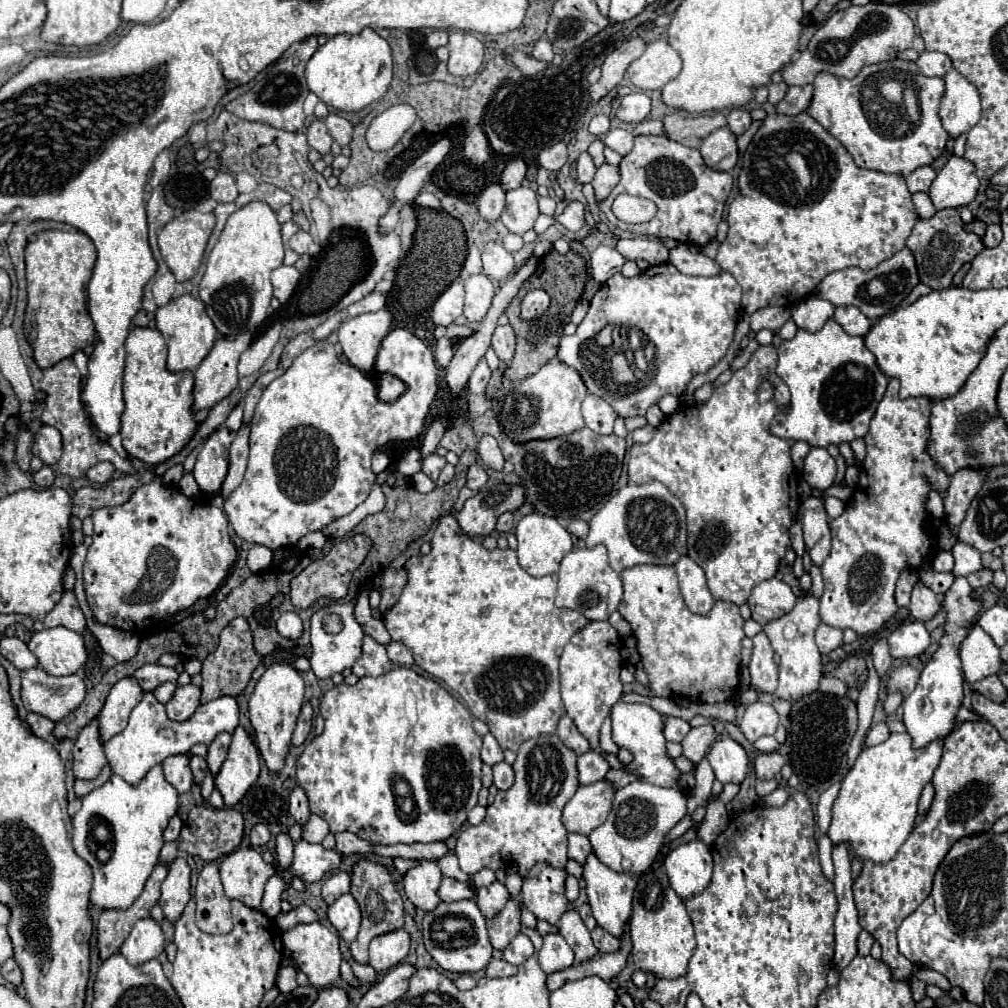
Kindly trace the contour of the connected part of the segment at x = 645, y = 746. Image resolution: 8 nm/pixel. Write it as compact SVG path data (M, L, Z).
M617 702L611 710L611 722L613 722L613 742L619 748L627 748L633 754L633 760L625 764L621 770L609 770L605 780L615 788L623 788L633 780L645 780L655 786L671 786L671 788L681 788L679 786L679 776L681 772L675 768L673 758L667 756L667 740L663 736L663 716L653 710L647 704L627 704L627 702Z

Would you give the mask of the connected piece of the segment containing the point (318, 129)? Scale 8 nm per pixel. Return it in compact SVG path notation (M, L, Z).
M313 120L307 128L307 142L313 150L321 152L321 154L327 154L331 150L331 142L333 138L329 136L327 132L327 126L321 122L321 120Z

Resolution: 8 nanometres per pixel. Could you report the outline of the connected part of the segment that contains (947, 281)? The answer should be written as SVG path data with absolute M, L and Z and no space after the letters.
M945 208L945 210L939 210L933 218L917 220L911 236L907 238L907 248L915 256L921 284L927 284L933 290L943 290L953 284L955 272L965 262L971 262L985 246L977 234L965 230L965 224L959 218L959 212L955 208Z

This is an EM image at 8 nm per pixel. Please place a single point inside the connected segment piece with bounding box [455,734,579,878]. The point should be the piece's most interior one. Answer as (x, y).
(523, 826)

